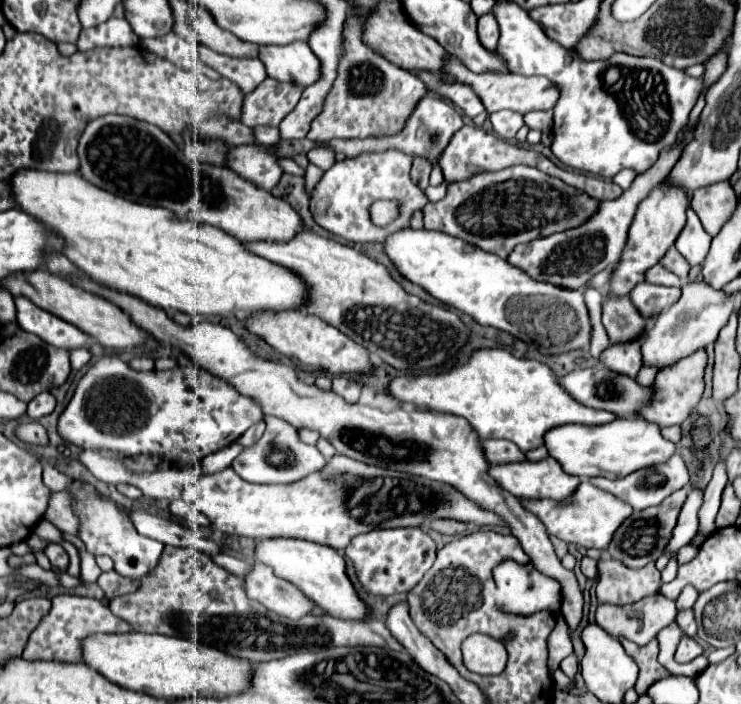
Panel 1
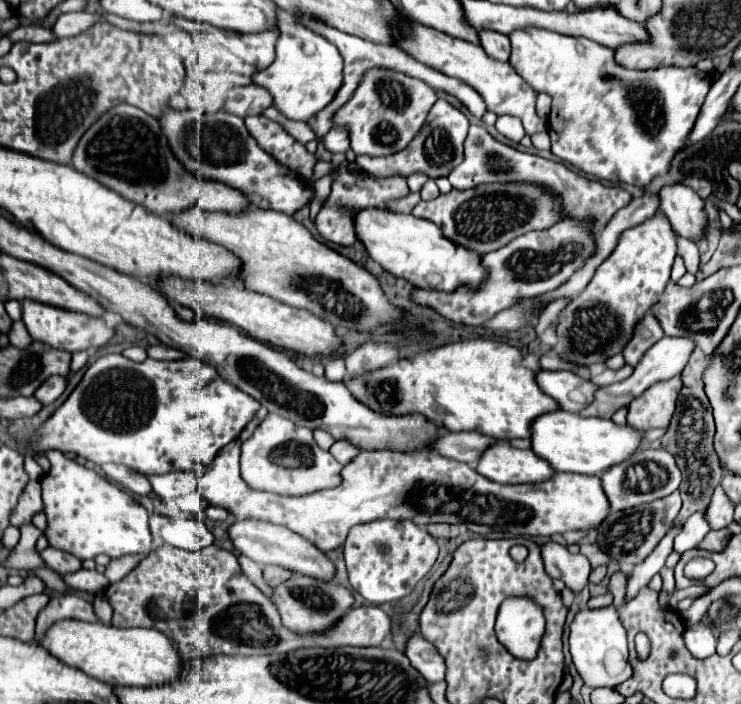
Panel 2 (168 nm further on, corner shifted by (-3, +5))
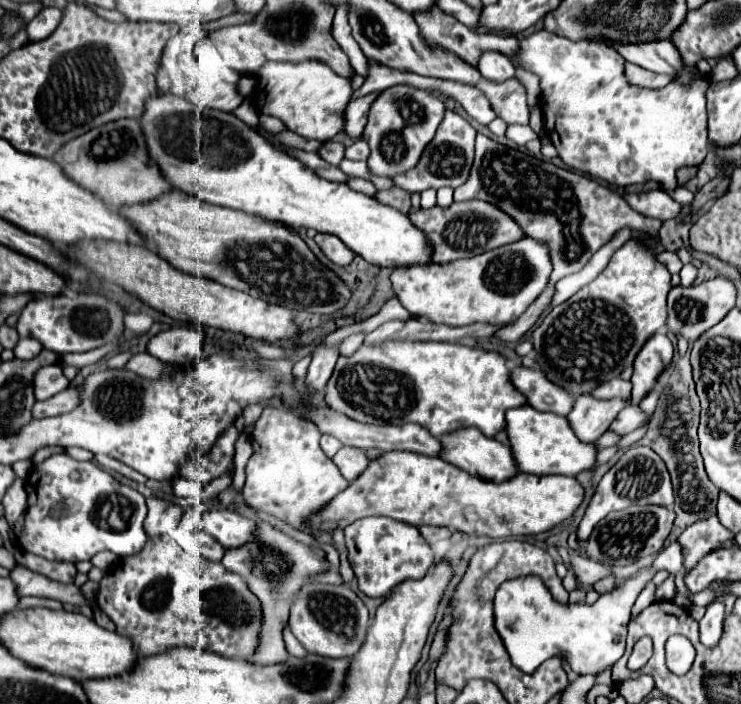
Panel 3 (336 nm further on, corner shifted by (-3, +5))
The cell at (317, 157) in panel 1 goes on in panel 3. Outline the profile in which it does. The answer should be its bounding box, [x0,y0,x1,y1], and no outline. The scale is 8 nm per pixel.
[345,92,379,138]

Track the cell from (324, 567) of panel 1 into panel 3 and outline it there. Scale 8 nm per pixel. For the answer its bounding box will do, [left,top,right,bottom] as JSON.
[185,510,255,548]

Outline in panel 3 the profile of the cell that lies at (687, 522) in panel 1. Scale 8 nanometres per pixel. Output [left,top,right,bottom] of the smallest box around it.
[493,568,655,674]

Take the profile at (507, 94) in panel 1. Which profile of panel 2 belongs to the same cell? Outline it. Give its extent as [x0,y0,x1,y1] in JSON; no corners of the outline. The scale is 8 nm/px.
[399,24,547,134]

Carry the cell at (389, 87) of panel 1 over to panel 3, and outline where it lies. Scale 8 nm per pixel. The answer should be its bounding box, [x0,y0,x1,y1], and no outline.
[363,84,445,178]

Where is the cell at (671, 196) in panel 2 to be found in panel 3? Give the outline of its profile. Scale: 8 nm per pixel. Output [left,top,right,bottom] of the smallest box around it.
[519,30,709,191]

